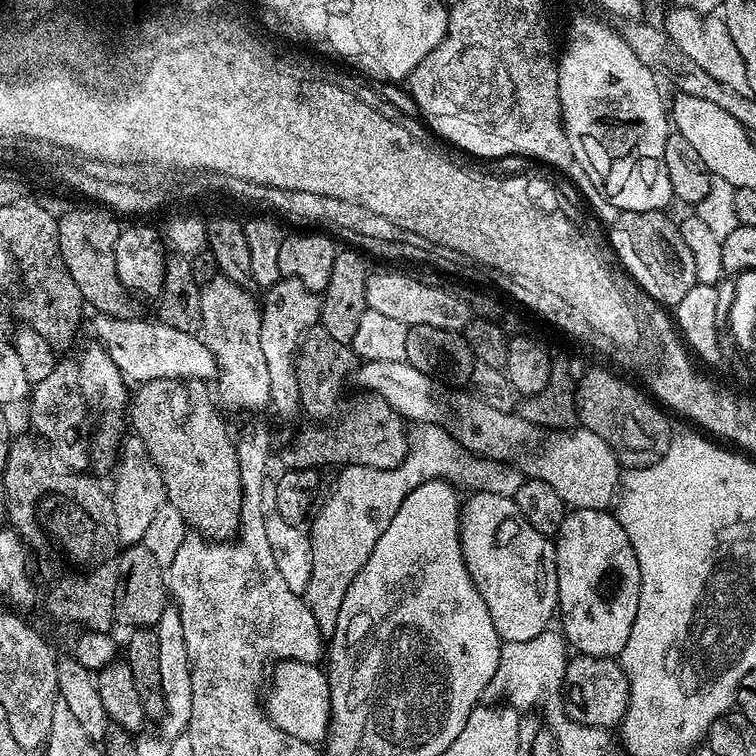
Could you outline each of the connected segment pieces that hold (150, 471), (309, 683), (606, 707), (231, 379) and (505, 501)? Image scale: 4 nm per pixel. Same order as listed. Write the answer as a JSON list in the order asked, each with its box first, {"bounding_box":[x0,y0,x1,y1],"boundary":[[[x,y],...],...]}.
[{"bounding_box":[110,434,168,546],"boundary":[[[135,434],[125,435],[119,445],[119,452],[120,466],[116,470],[116,481],[113,482],[112,488],[110,484],[110,495],[114,506],[116,538],[121,545],[127,546],[143,541],[150,521],[166,503],[168,495],[162,482],[160,468],[149,458],[146,446],[142,446],[142,438],[138,438]]]},{"bounding_box":[262,660,332,746],"boundary":[[[297,660],[279,661],[271,669],[262,703],[268,719],[274,722],[274,726],[278,726],[278,730],[290,734],[290,738],[298,738],[313,746],[323,745],[327,740],[332,711],[330,682],[328,673],[323,667]]]},{"bounding_box":[564,654,630,730],"boundary":[[[576,654],[571,657],[564,675],[564,711],[574,722],[591,728],[612,730],[624,719],[630,702],[630,682],[619,659],[611,656],[586,656]]]},{"bounding_box":[199,275,270,412],"boundary":[[[217,275],[200,289],[201,326],[199,335],[216,360],[218,375],[214,392],[221,405],[256,412],[269,407],[270,377],[266,374],[266,361],[260,341],[260,308],[252,301],[247,287],[230,282]]]},{"bounding_box":[460,492,558,644],"boundary":[[[473,492],[467,498],[469,500],[463,501],[460,510],[460,545],[466,570],[478,594],[482,594],[486,610],[490,610],[490,622],[494,622],[494,630],[498,630],[501,641],[505,644],[530,642],[530,638],[538,638],[538,634],[549,631],[551,624],[548,623],[558,612],[556,545],[549,537],[538,534],[538,530],[522,518],[522,510],[518,510],[513,497]]]}]

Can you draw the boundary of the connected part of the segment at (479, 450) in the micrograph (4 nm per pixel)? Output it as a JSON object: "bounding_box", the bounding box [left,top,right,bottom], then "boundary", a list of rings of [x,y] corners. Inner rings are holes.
{"bounding_box":[354,360,622,510],"boundary":[[[407,360],[402,362],[363,361],[354,373],[355,380],[358,387],[364,388],[360,390],[380,396],[382,402],[386,402],[386,406],[390,406],[397,414],[403,416],[405,421],[416,424],[438,424],[441,428],[451,432],[453,438],[468,451],[475,452],[478,456],[486,456],[490,460],[511,464],[519,468],[525,477],[546,482],[546,486],[558,490],[558,498],[562,498],[562,502],[569,509],[599,508],[604,510],[617,499],[622,479],[622,465],[616,459],[612,447],[602,442],[602,438],[598,438],[598,434],[594,434],[589,428],[576,426],[571,430],[553,430],[539,424],[532,424],[529,420],[523,420],[515,411],[503,412],[494,406],[486,406],[486,402],[477,400],[475,395],[463,396],[460,393],[463,391],[445,390],[438,386],[437,381],[432,377],[422,374],[420,370],[414,370],[414,366],[410,366]]]}

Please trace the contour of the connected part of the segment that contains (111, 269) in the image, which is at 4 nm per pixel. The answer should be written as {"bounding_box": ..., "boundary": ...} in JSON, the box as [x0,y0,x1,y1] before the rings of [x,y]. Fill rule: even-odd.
{"bounding_box":[58,207,129,314],"boundary":[[[92,207],[96,208],[72,208],[64,217],[59,217],[58,246],[62,262],[70,270],[70,278],[74,278],[74,286],[78,286],[85,305],[93,304],[104,314],[120,314],[125,311],[129,296],[116,269],[116,243],[122,224],[107,207]]]}

